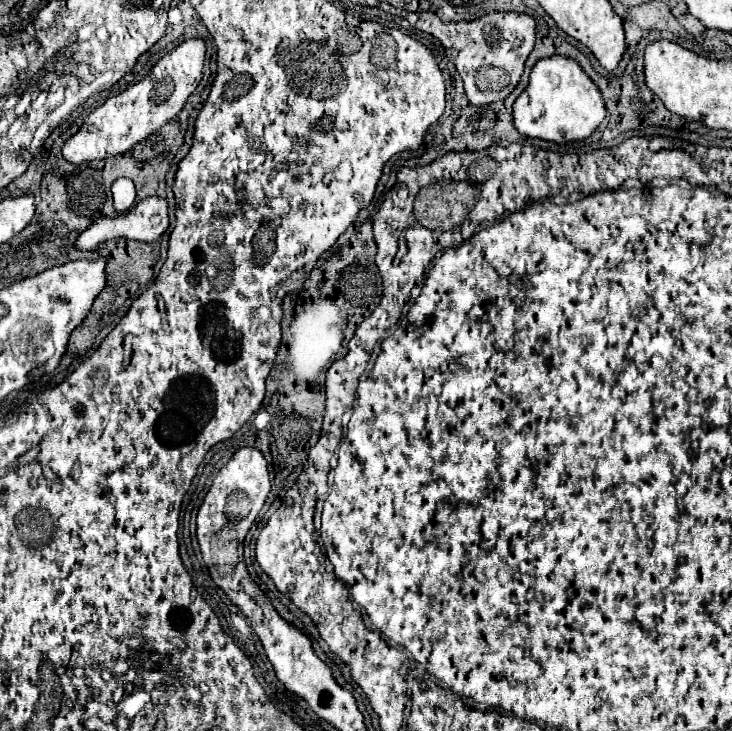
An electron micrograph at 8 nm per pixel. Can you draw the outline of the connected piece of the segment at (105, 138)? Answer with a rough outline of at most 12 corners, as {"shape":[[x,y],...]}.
{"shape":[[186,40],[62,146],[72,164],[132,150],[180,114],[206,46]]}

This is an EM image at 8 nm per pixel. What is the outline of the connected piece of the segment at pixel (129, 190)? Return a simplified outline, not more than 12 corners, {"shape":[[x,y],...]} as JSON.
{"shape":[[128,178],[112,184],[114,208],[122,214],[134,206],[136,188]]}

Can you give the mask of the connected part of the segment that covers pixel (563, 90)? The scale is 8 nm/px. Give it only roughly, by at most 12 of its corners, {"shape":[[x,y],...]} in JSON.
{"shape":[[542,58],[514,102],[514,128],[588,138],[606,116],[576,60]]}

